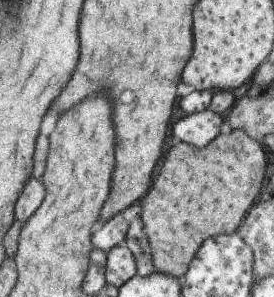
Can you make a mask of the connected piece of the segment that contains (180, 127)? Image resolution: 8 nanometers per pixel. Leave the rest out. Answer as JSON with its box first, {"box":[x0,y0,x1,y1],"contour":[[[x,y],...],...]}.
{"box":[171,110,225,147],"contour":[[[204,110],[200,113],[181,117],[173,127],[171,133],[177,141],[189,143],[194,147],[205,147],[225,130],[225,116],[213,114]]]}

